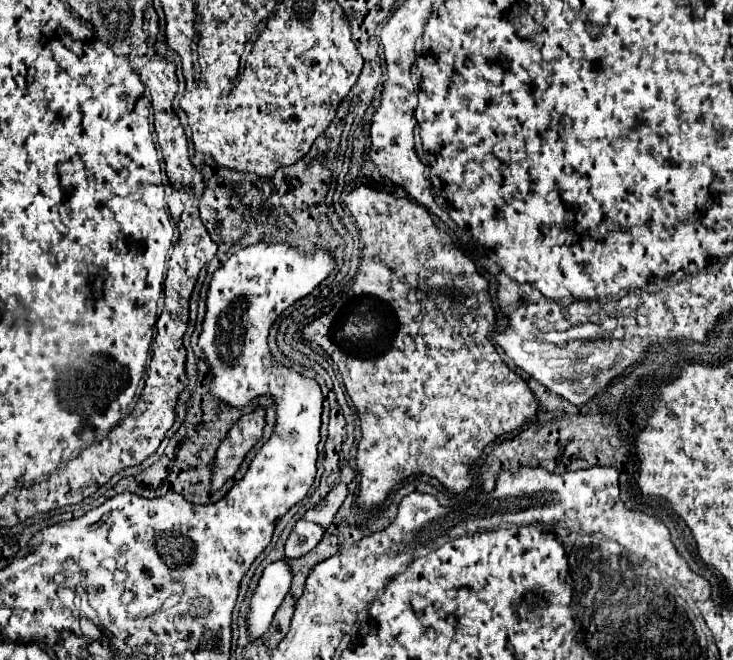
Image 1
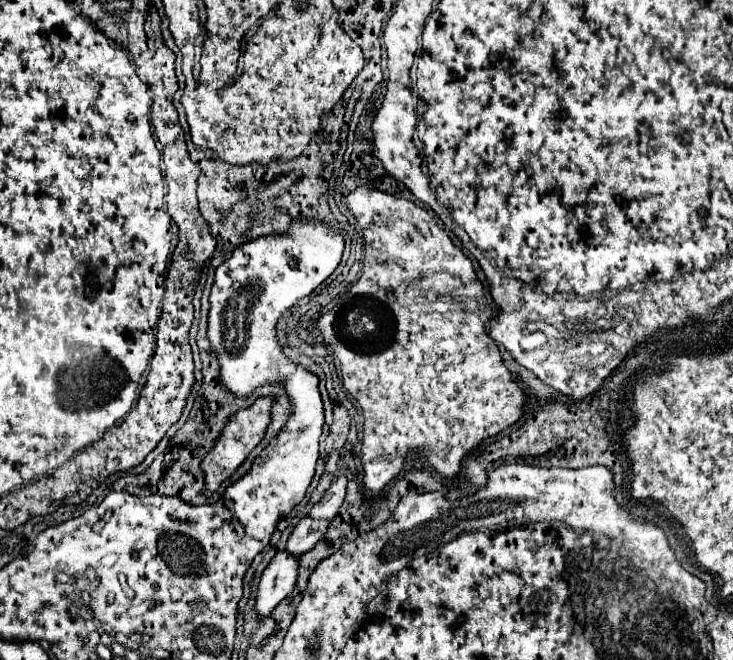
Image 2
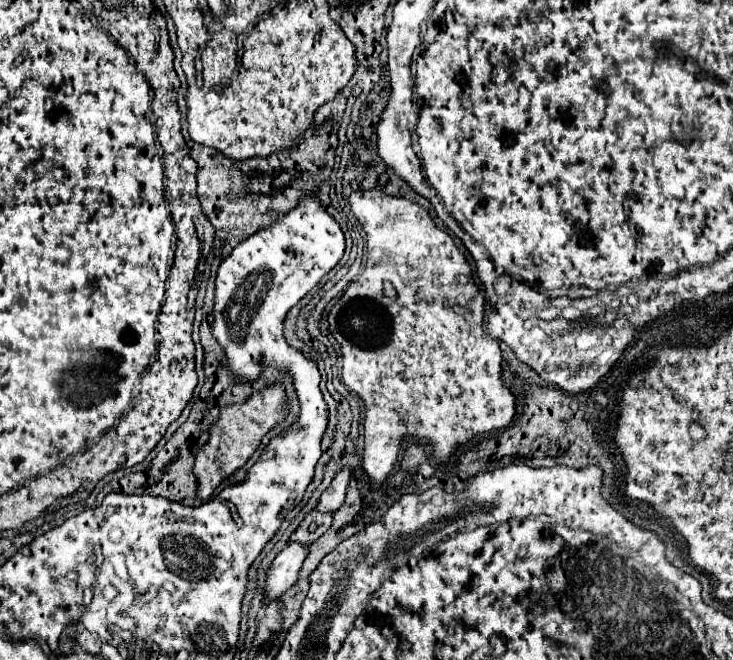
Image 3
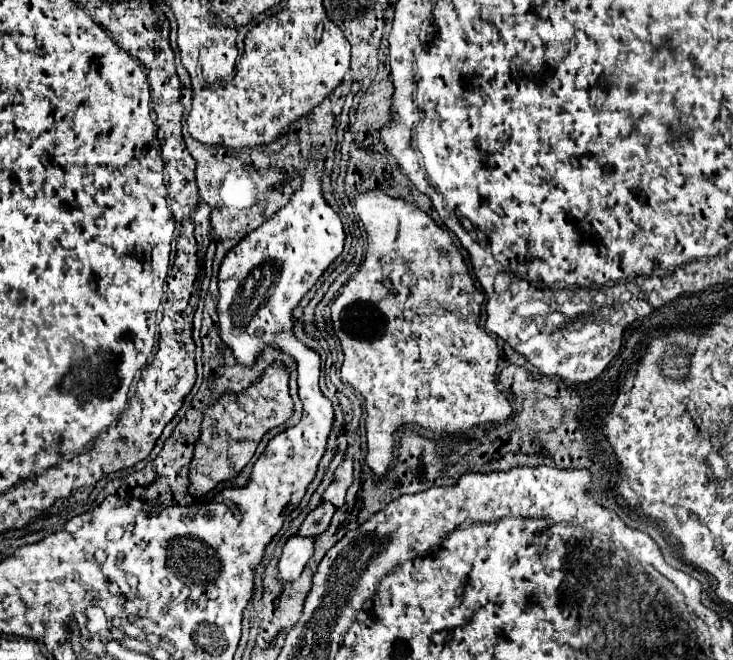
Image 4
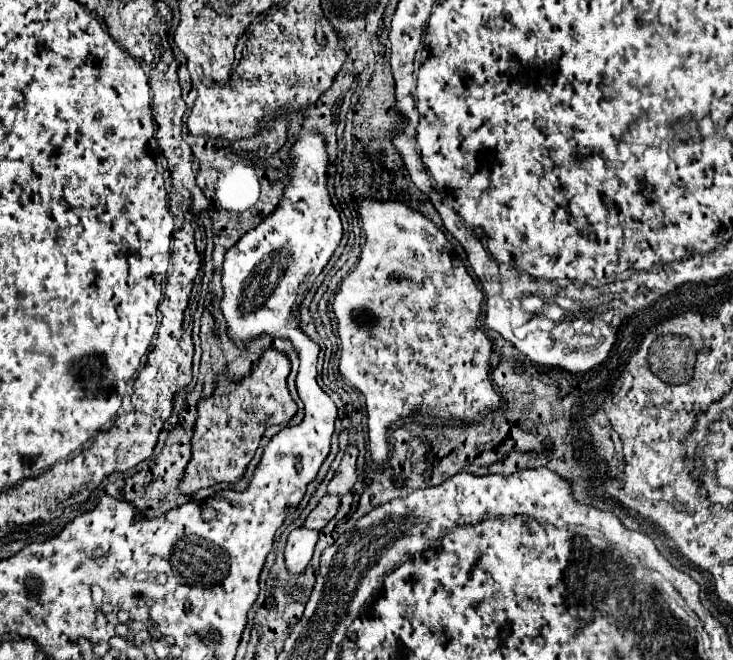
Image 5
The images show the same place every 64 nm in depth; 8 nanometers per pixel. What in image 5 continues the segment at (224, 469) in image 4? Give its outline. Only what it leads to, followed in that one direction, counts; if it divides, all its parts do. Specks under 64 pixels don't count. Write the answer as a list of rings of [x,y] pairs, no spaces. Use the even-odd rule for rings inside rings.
[[[266,348],[260,356],[260,362],[252,368],[252,374],[240,380],[240,384],[232,384],[232,380],[216,380],[216,392],[210,398],[200,400],[198,404],[198,418],[192,428],[192,456],[188,462],[188,468],[184,470],[184,480],[180,480],[180,492],[192,494],[198,488],[208,488],[218,482],[238,482],[246,466],[256,454],[256,448],[260,444],[260,438],[270,424],[286,424],[294,414],[296,414],[296,402],[292,400],[288,388],[286,388],[286,378],[290,374],[290,360],[274,350]]]

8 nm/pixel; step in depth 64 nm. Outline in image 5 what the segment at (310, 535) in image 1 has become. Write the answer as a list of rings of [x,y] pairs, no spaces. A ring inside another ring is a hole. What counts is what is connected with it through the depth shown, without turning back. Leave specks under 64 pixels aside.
[[[326,494],[326,496],[318,502],[318,506],[308,514],[304,526],[306,526],[306,528],[314,528],[314,530],[322,530],[322,528],[332,520],[332,516],[336,514],[338,506],[340,506],[340,496]]]

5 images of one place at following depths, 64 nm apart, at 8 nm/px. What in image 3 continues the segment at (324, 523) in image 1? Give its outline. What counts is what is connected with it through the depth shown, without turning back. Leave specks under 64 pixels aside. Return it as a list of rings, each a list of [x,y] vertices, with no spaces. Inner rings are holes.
[[[342,468],[334,476],[332,484],[320,496],[320,504],[316,506],[318,512],[336,512],[342,506],[344,496],[346,496],[346,488],[348,488],[348,482],[350,482],[350,474],[352,474],[350,468]]]

